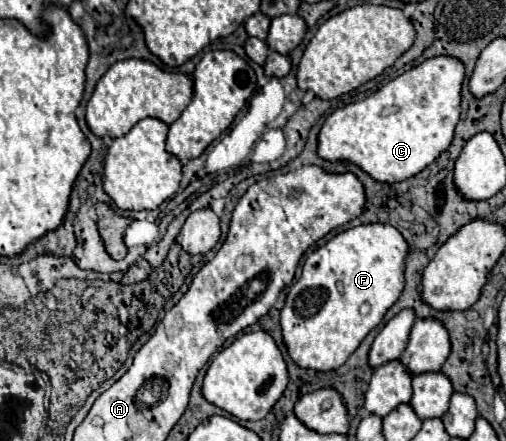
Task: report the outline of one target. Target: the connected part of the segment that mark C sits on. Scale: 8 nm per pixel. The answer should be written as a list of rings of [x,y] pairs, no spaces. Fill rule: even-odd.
[[[437,56],[421,62],[419,66],[403,72],[401,76],[385,84],[369,98],[335,110],[323,122],[321,132],[317,136],[317,156],[329,162],[355,164],[381,184],[397,184],[419,174],[425,166],[437,160],[439,154],[445,152],[453,140],[453,130],[461,114],[459,102],[461,102],[463,78],[465,78],[465,68],[461,66],[461,62],[457,62],[457,58]]]

